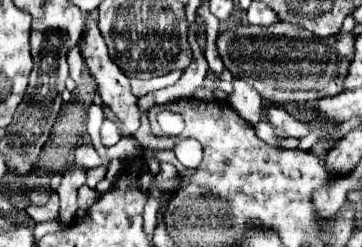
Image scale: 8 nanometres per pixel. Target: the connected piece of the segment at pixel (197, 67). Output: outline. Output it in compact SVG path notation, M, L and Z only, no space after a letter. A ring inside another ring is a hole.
M196 17L196 23L190 25L190 47L194 49L194 61L186 67L186 71L180 77L180 81L176 85L172 85L172 87L166 87L166 89L160 89L160 91L152 91L152 93L140 97L138 99L140 111L148 111L154 105L166 105L168 101L174 101L174 99L192 97L192 93L202 87L202 81L204 81L206 73L208 73L208 63L204 59L204 51L200 49L198 41L196 41L196 35L198 35L200 27L204 29L204 19Z

